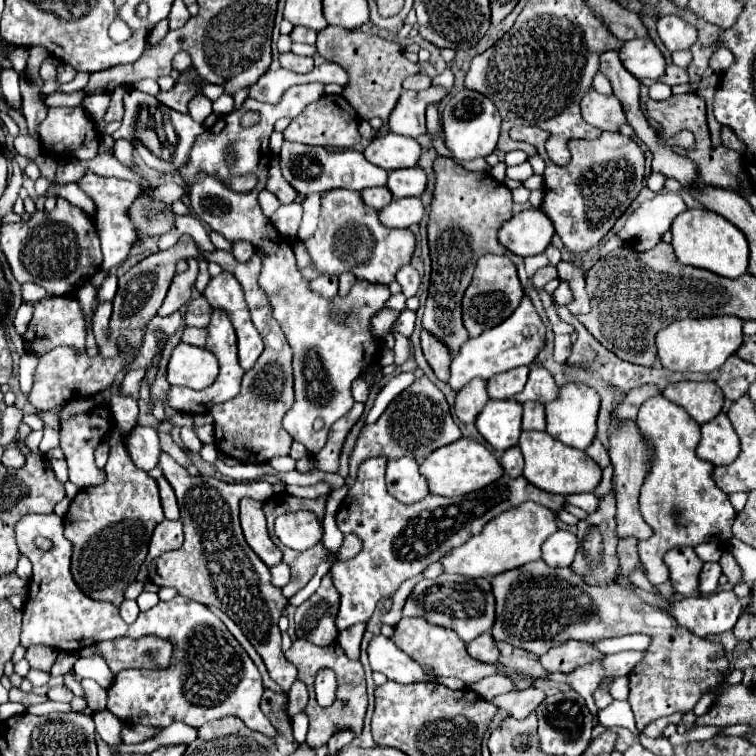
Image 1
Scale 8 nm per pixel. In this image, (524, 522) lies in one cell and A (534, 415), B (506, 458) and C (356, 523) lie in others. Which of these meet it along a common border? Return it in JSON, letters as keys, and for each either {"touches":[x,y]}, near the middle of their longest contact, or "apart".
{"A":"apart","B":"apart","C":{"touches":[494,518]}}

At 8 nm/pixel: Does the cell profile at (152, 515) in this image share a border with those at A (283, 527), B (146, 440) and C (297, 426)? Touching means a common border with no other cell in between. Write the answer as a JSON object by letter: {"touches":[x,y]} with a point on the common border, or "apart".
{"A":"apart","B":{"touches":[133,460]},"C":"apart"}

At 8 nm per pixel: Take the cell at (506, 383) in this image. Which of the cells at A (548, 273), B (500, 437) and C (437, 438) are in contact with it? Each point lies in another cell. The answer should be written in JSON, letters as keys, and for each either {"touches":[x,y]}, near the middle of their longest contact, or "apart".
{"A":"apart","B":{"touches":[501,399]},"C":"apart"}

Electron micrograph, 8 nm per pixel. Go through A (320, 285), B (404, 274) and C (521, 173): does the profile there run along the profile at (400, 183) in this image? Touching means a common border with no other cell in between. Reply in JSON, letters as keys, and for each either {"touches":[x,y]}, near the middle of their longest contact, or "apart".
{"A":"apart","B":"apart","C":"apart"}

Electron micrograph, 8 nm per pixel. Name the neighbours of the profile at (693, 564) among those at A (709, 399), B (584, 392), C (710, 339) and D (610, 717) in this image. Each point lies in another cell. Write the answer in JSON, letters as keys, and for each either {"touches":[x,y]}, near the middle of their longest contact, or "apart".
{"A":"apart","B":"apart","C":"apart","D":"apart"}

